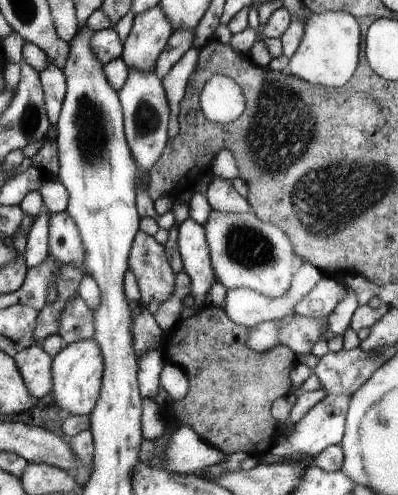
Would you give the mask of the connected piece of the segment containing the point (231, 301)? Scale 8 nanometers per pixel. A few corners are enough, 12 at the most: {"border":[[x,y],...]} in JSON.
{"border":[[298,260],[290,290],[268,300],[250,288],[226,294],[232,326],[252,328],[290,316],[324,274]]}

